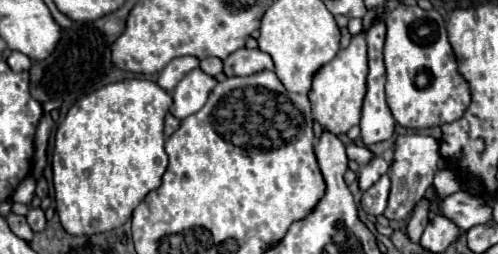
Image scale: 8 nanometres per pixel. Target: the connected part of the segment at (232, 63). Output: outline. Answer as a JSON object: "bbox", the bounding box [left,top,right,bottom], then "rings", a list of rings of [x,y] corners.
{"bbox":[224,49,274,77],"rings":[[[238,49],[234,53],[230,53],[224,61],[224,73],[228,77],[232,75],[252,75],[252,73],[258,73],[258,71],[264,71],[264,69],[274,69],[272,67],[272,59],[262,53],[260,49]]]}

